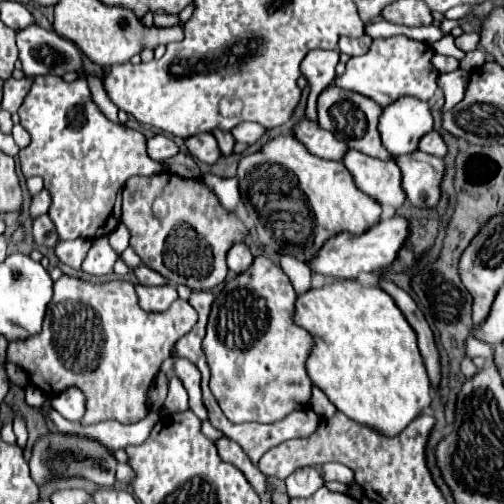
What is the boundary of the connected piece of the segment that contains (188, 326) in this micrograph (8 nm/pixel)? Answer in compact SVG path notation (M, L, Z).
M62 276L54 282L54 296L46 308L42 332L24 340L14 340L6 348L6 360L20 364L28 374L30 382L40 388L46 396L56 396L68 386L78 386L86 394L86 414L82 426L90 426L104 420L118 420L132 424L142 420L148 408L148 390L154 382L160 364L170 356L170 348L182 334L191 330L197 321L197 313L189 302L178 298L164 312L146 312L138 304L134 284L126 280L110 282L88 282L76 276Z

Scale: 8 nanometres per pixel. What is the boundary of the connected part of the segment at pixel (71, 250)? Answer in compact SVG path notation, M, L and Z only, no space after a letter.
M76 238L76 240L68 240L68 242L58 242L56 244L56 256L60 258L60 262L72 266L72 268L80 268L86 252L90 248L90 240L88 238Z

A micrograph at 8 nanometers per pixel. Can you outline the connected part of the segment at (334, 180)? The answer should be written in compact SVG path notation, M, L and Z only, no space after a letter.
M278 136L272 142L268 142L260 152L244 156L238 164L238 180L240 180L240 194L242 194L244 206L246 206L246 198L250 202L248 208L250 208L250 214L254 214L260 244L262 244L262 228L264 228L266 236L270 232L270 246L278 254L294 256L304 264L312 262L318 256L326 240L342 232L360 236L368 228L376 226L382 216L382 206L374 202L368 194L358 190L352 174L348 172L346 166L342 166L342 162L320 160L318 156L310 154L306 146L294 136Z

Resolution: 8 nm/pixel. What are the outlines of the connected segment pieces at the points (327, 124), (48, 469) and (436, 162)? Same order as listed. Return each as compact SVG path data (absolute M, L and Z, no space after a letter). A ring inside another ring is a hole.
M328 86L320 96L318 96L318 124L320 128L332 132L338 140L346 142L350 148L380 158L380 160L390 160L392 154L384 148L380 132L378 132L378 120L382 116L382 106L378 106L372 98L362 96L358 92L346 92L338 86Z
M48 432L40 436L32 446L30 456L30 474L38 486L46 486L46 482L58 478L86 478L100 488L114 488L116 482L116 458L114 454L100 444L98 440L84 438L78 434L62 434L62 432Z
M426 152L404 154L396 158L396 164L402 170L402 186L406 198L416 208L434 208L442 198L442 180L444 180L444 160Z

